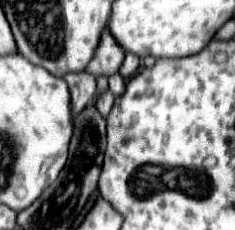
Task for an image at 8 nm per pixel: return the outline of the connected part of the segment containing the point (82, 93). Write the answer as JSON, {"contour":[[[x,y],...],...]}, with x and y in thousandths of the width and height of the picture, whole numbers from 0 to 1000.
{"contour":[[[294,313],[268,330],[302,391],[302,470],[311,504],[328,504],[396,426],[413,391],[413,339],[387,313]]]}

